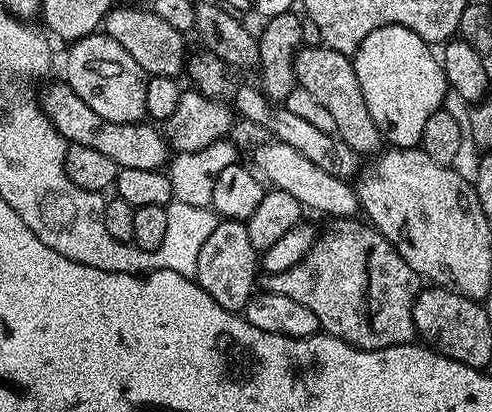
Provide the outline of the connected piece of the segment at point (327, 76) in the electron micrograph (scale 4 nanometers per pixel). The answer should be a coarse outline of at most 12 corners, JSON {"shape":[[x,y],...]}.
{"shape":[[325,46],[295,52],[297,87],[336,121],[359,154],[384,137],[353,59]]}

